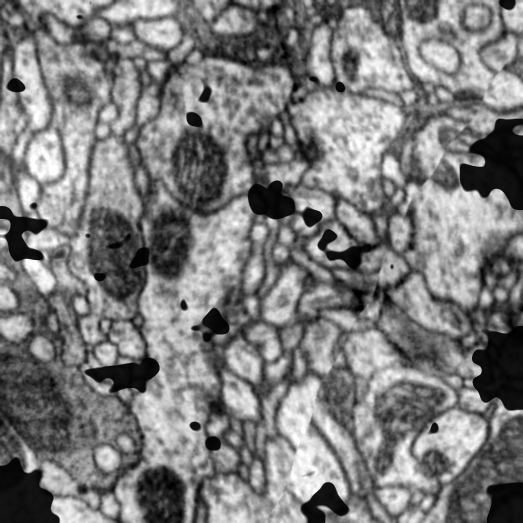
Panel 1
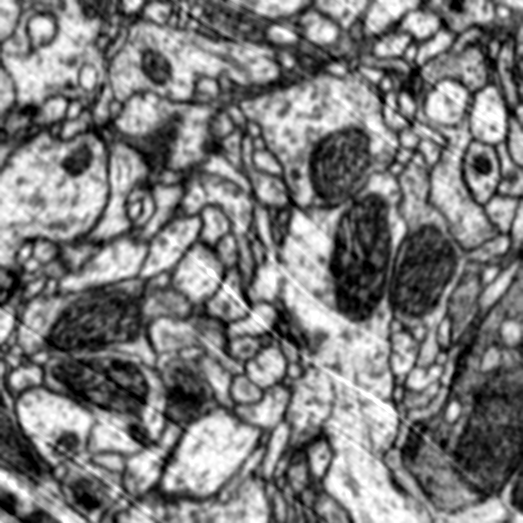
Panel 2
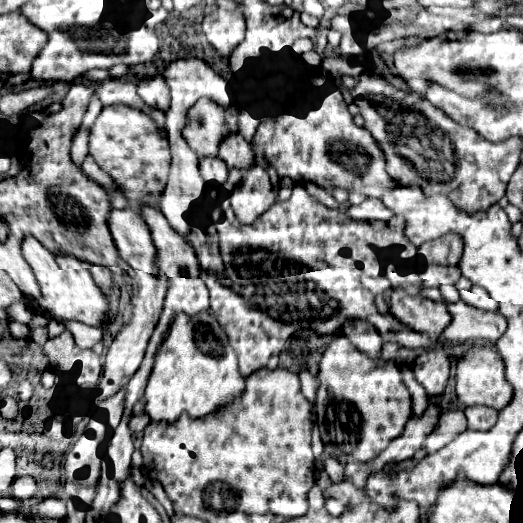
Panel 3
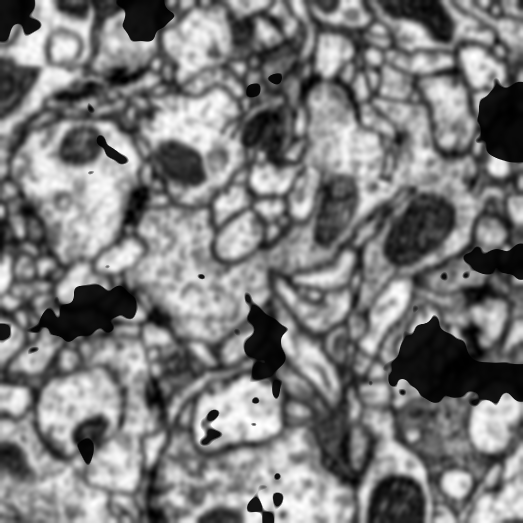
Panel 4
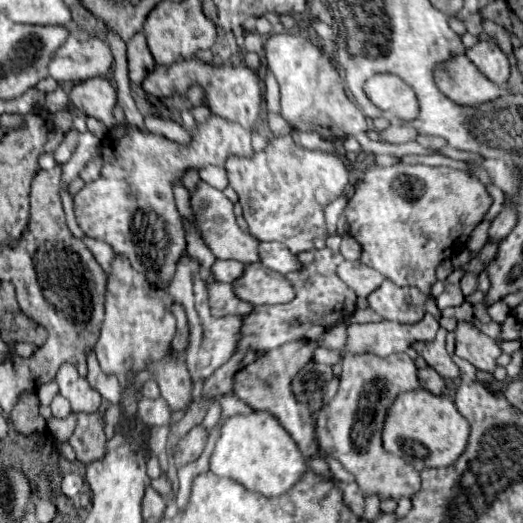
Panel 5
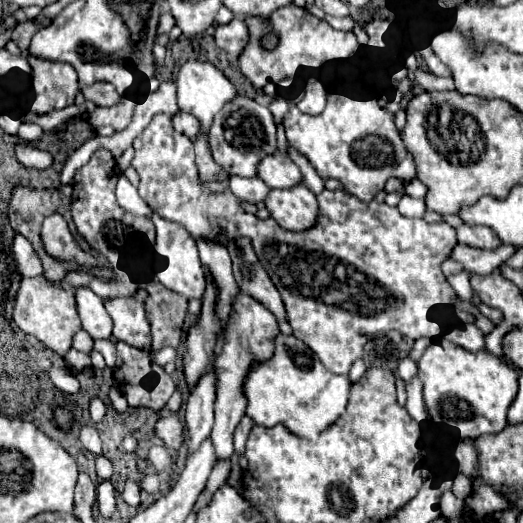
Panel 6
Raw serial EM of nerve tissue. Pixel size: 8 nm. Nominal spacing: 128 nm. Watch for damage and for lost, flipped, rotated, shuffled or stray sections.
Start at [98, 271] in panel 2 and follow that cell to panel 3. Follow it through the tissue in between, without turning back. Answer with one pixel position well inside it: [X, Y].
[426, 317]

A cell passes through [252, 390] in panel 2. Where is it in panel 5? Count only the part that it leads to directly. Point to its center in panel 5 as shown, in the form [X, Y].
[191, 446]

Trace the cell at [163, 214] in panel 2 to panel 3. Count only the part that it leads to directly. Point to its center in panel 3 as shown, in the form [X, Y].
[446, 277]

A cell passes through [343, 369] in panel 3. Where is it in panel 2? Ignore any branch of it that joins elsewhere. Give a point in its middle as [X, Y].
[53, 423]

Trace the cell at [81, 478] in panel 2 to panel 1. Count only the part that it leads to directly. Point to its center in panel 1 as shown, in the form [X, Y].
[408, 522]

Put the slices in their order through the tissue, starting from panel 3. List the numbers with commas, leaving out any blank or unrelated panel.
3, 6, 4, 5, 1, 2

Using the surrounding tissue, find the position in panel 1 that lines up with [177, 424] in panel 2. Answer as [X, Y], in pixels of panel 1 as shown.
[347, 446]

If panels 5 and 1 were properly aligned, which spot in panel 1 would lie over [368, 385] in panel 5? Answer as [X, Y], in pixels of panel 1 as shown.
[397, 401]

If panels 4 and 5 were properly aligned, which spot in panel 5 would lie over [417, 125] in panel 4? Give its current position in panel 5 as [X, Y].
[34, 185]

